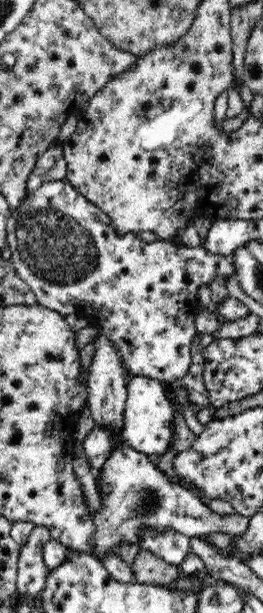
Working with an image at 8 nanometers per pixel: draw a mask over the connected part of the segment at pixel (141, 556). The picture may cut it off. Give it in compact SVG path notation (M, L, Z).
M140 548L134 557L133 581L142 584L167 586L179 576L179 569L157 557L153 552Z

